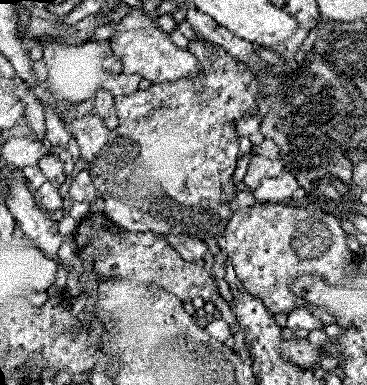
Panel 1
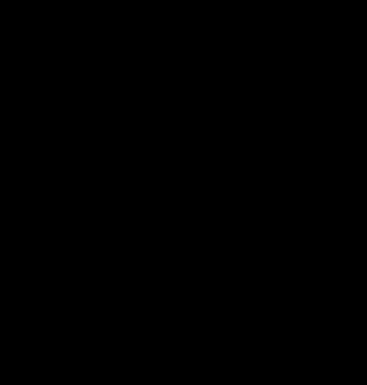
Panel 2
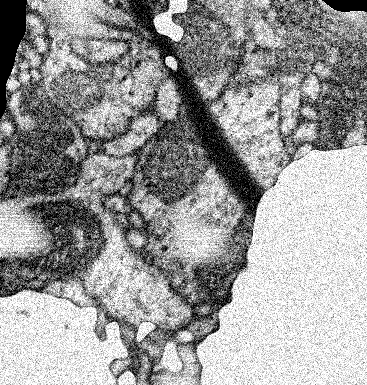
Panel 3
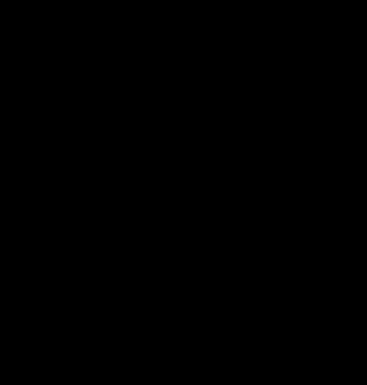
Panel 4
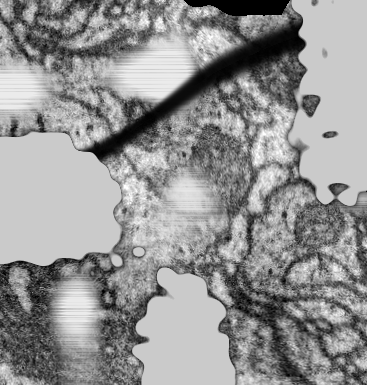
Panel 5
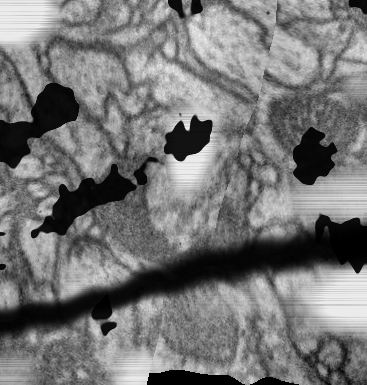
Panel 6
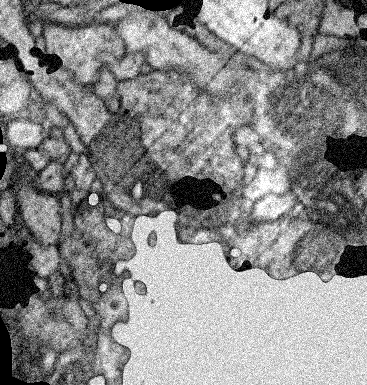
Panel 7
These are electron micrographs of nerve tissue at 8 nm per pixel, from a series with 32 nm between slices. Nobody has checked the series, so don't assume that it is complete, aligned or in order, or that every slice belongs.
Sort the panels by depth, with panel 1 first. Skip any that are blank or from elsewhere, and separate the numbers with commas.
1, 7, 6, 5, 3

